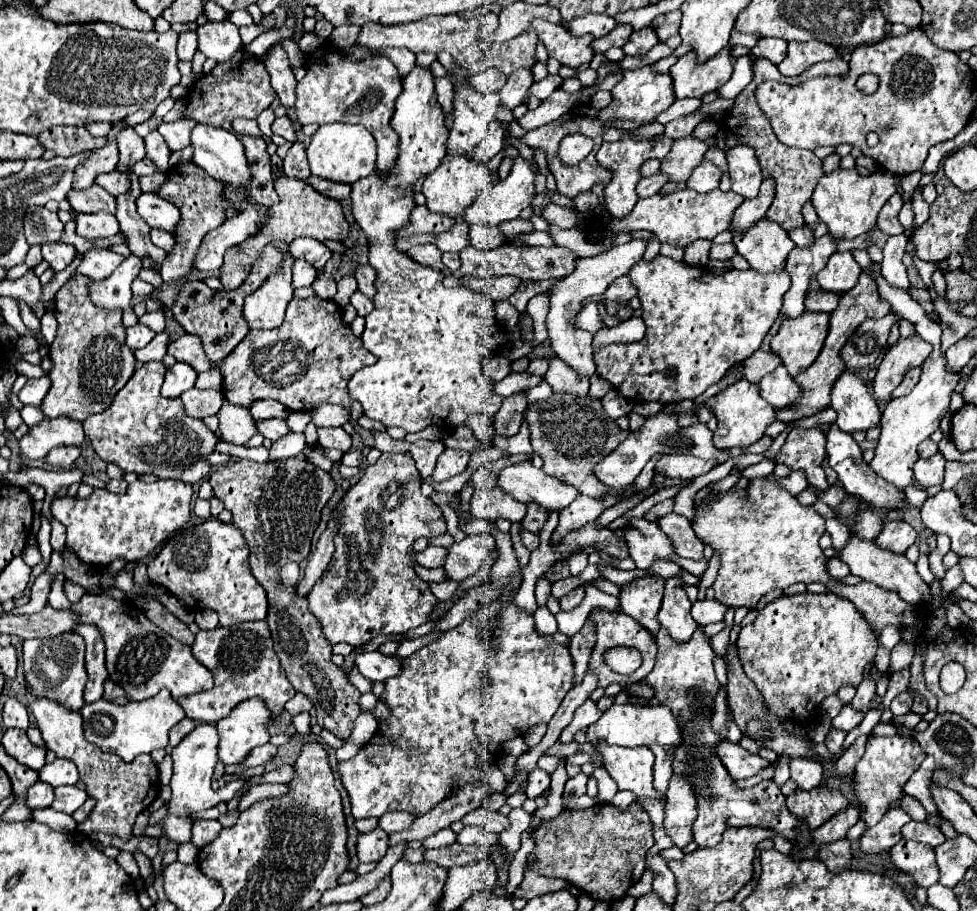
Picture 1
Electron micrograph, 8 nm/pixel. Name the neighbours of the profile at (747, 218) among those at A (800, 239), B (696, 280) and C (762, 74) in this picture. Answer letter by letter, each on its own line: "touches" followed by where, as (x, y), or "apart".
A: apart
B: apart
C: touches (773, 195)

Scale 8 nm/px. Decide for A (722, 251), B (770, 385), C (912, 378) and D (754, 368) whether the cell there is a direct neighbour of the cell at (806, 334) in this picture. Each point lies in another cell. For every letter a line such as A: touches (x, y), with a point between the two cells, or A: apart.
A: apart
B: touches (787, 371)
C: apart
D: touches (773, 350)

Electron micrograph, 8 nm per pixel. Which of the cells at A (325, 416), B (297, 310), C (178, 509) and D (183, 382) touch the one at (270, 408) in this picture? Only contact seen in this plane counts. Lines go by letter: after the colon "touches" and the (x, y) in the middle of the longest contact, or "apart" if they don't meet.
A: apart
B: touches (273, 399)
C: apart
D: apart

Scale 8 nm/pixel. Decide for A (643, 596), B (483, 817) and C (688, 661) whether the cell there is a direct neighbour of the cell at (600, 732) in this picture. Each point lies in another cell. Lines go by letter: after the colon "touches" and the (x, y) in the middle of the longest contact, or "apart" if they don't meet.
A: apart
B: apart
C: touches (678, 729)

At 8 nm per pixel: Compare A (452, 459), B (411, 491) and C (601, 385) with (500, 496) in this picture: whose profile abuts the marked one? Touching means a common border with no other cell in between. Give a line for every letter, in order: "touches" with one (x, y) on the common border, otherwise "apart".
A: apart
B: apart
C: apart

